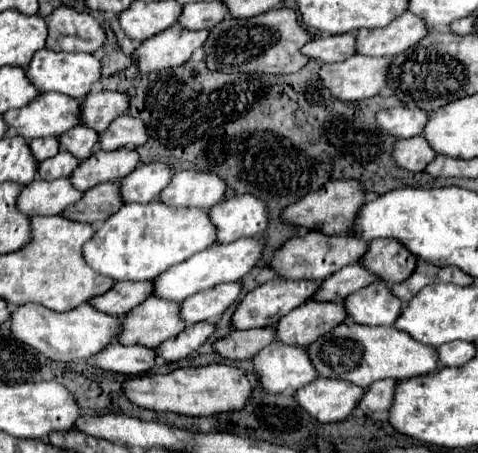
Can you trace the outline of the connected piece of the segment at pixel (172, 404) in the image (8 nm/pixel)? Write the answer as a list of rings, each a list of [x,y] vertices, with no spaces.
[[[206,365],[206,367],[176,369],[166,375],[154,373],[154,375],[128,379],[124,381],[122,391],[138,407],[198,417],[198,415],[214,415],[224,411],[240,411],[252,395],[252,385],[244,369],[228,367],[228,365]]]

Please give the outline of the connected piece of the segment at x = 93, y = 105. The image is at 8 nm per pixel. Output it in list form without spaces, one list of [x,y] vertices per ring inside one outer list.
[[[120,91],[90,93],[82,101],[82,123],[102,133],[116,117],[124,115],[128,107],[130,107],[130,97],[126,93]]]

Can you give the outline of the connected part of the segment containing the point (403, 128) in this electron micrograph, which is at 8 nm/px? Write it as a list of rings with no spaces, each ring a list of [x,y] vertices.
[[[398,107],[398,109],[386,109],[378,113],[380,129],[398,139],[420,135],[426,123],[428,123],[428,111],[422,111],[422,109]]]

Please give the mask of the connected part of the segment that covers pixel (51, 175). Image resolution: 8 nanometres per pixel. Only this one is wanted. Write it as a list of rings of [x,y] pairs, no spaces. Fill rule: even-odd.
[[[60,151],[56,157],[50,157],[38,165],[38,173],[42,179],[52,181],[60,177],[68,177],[76,167],[80,165],[80,159],[74,157],[68,151]]]

